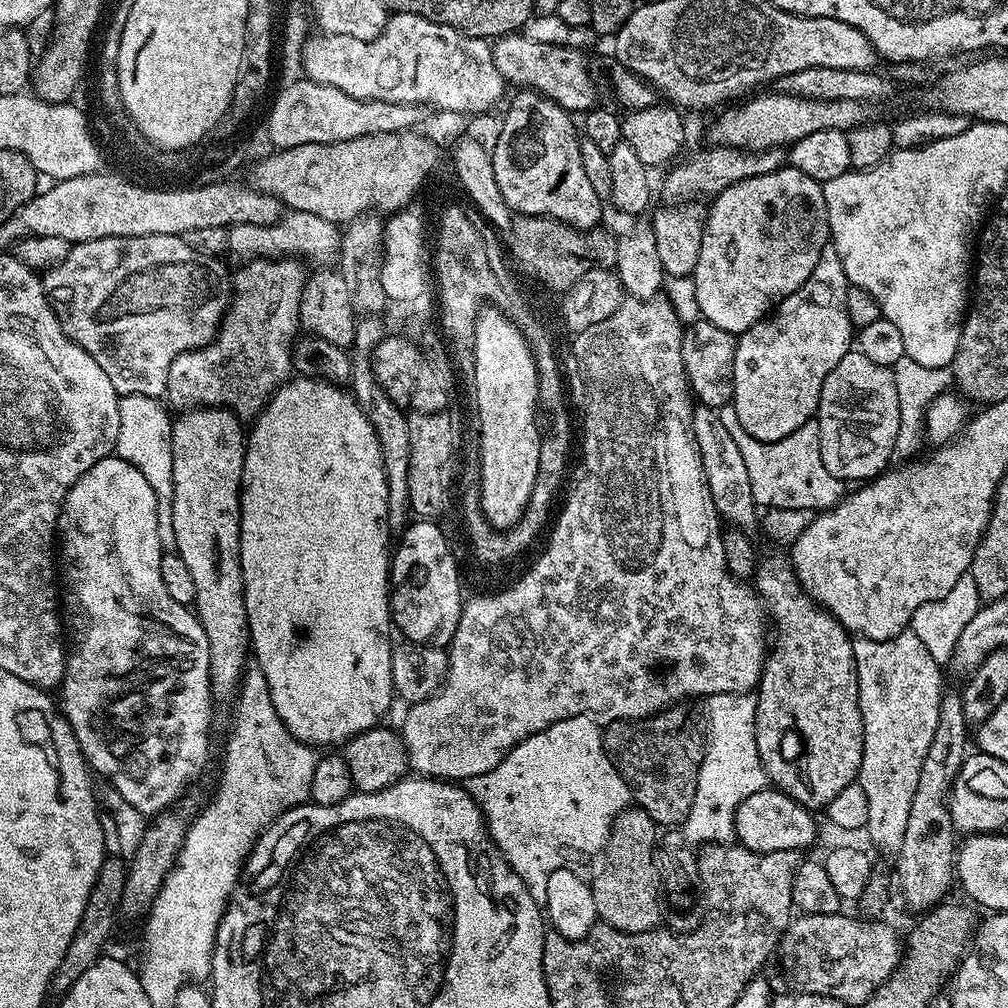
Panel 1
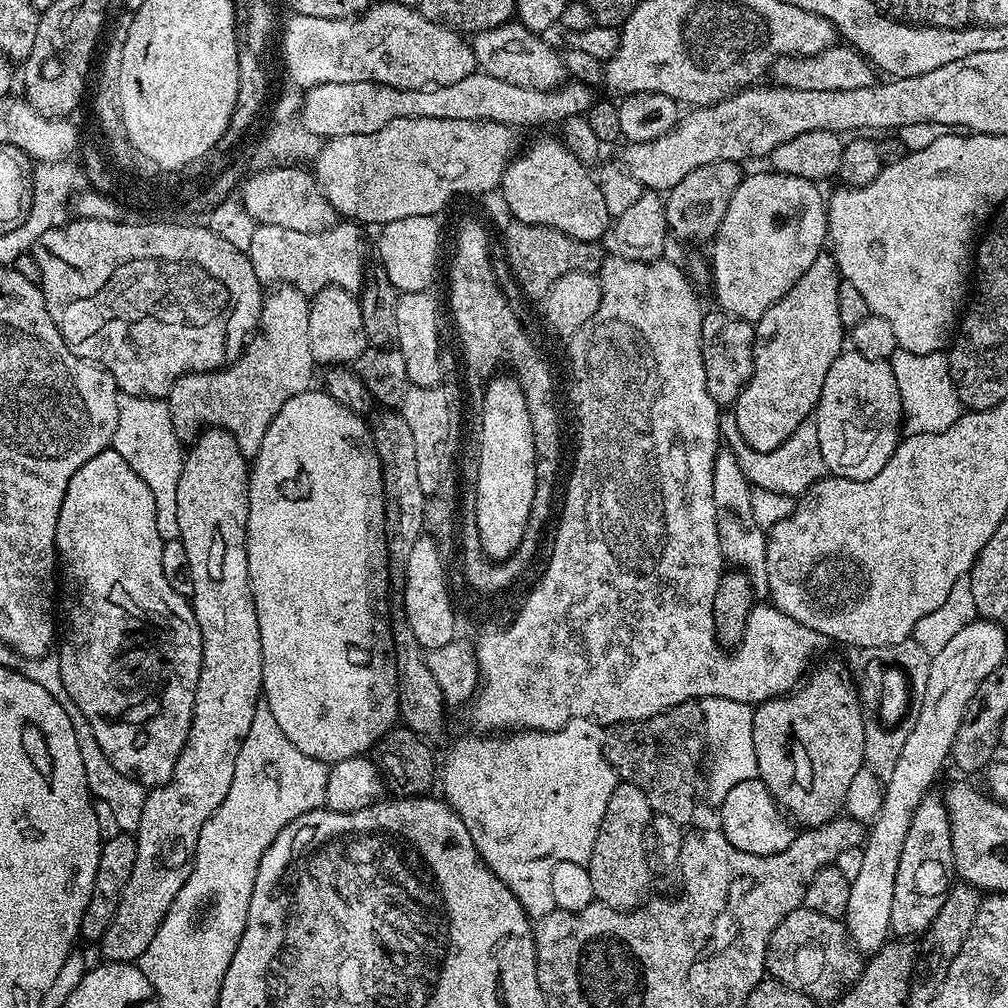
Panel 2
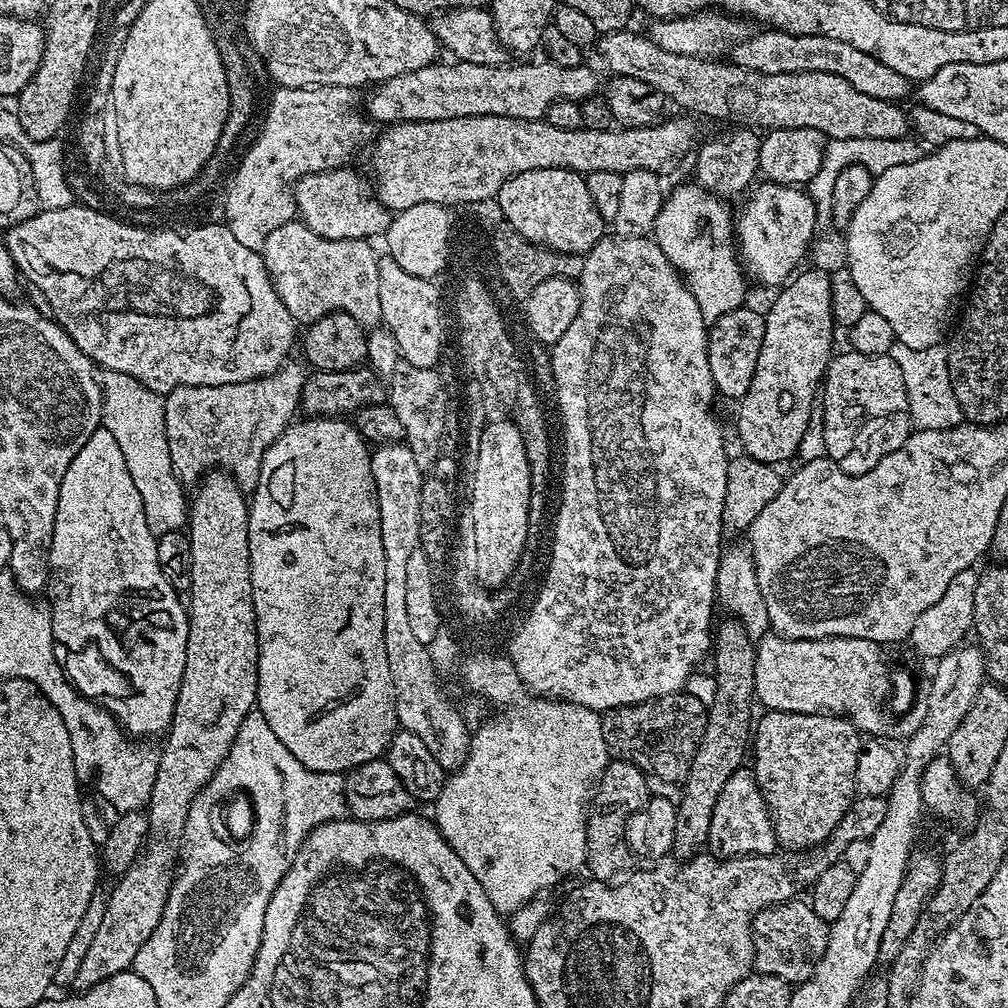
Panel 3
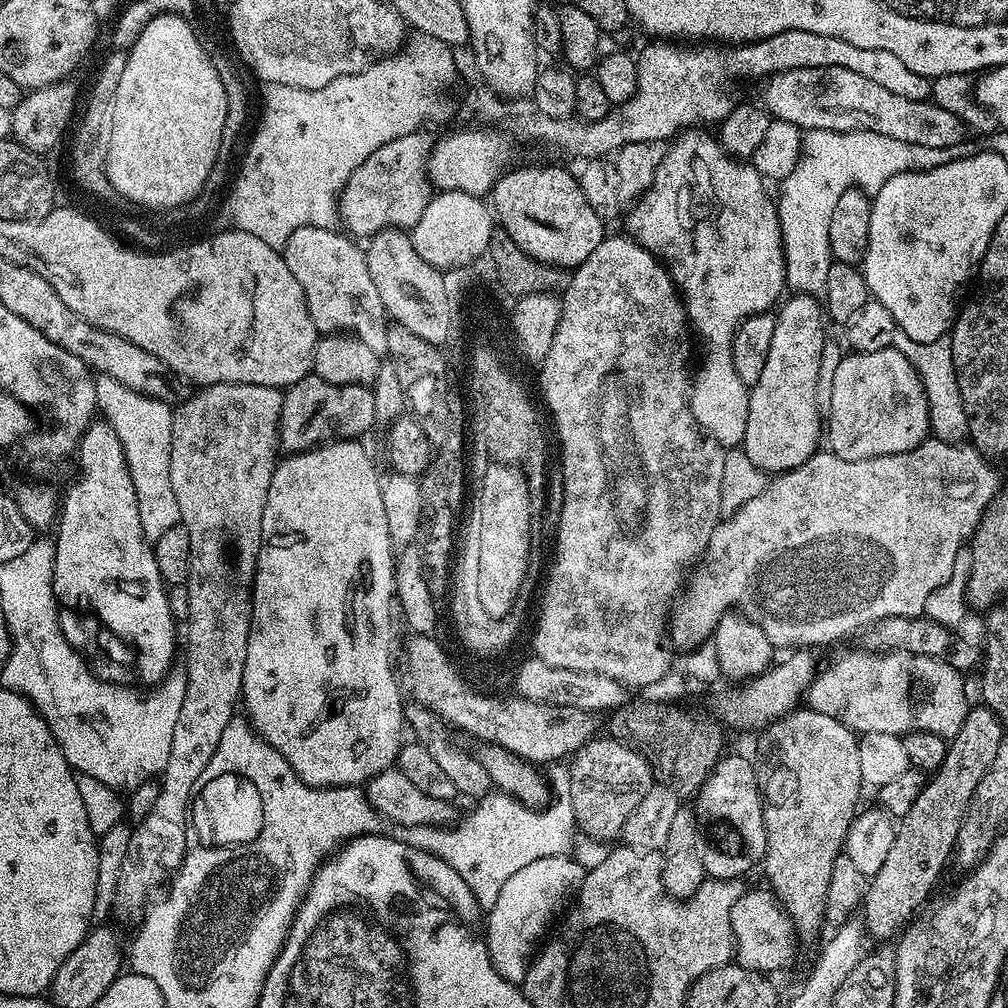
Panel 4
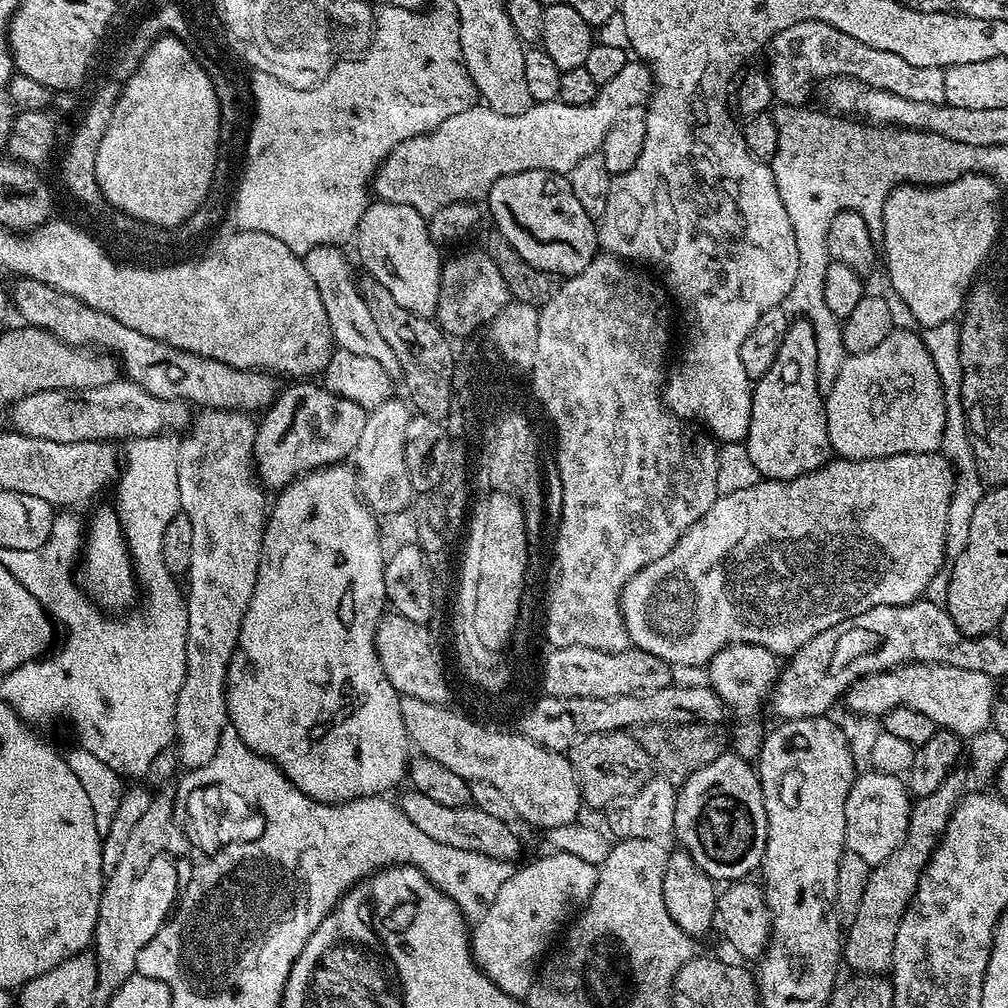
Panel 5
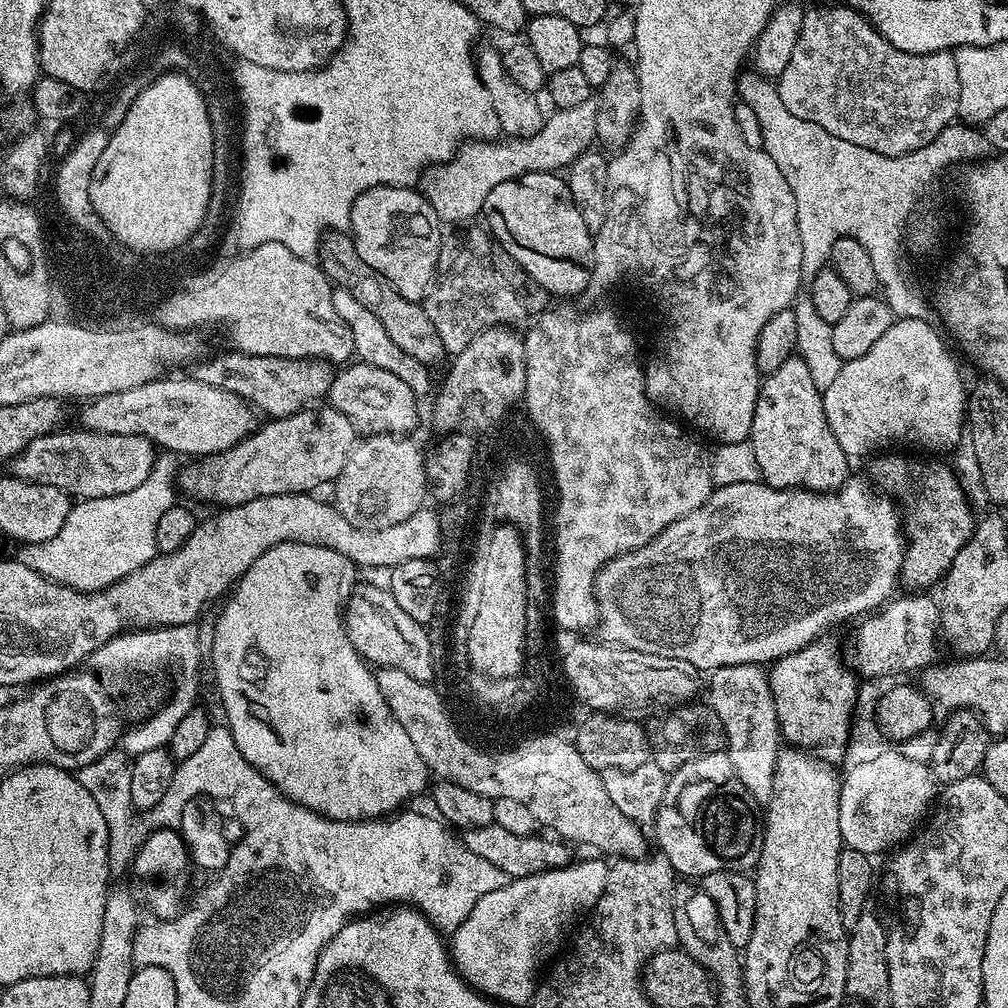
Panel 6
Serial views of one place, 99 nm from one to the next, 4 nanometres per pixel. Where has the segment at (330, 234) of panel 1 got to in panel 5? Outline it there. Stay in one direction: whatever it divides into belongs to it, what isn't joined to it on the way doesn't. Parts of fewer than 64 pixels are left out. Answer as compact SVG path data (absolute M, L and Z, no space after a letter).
M325 246L310 250L302 258L310 278L314 278L314 286L318 286L318 294L322 294L322 306L326 306L326 318L330 322L335 347L339 350L350 350L350 354L363 354L365 358L374 358L374 362L379 362L382 371L388 373L389 377L399 377L401 371L398 358L394 354L394 350L390 350L386 338L382 338L382 334L378 334L378 326L374 326L374 317L371 316L370 309L360 296L359 287L354 283L354 276L352 280L352 268L348 265L347 258L340 252L343 251L339 247Z

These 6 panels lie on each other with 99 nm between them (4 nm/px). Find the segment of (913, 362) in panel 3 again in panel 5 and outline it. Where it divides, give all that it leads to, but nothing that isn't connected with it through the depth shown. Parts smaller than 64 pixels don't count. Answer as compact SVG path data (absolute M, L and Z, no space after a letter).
M955 319L942 322L937 328L927 329L922 339L930 358L934 358L934 366L938 370L938 378L942 382L944 401L946 402L946 426L942 430L940 452L951 462L956 474L956 489L950 502L950 510L946 514L946 546L945 561L951 562L966 550L966 542L970 542L970 521L974 519L974 509L984 497L986 485L980 478L976 468L974 450L968 433L968 420L964 417L962 406L962 366L960 365L960 330Z

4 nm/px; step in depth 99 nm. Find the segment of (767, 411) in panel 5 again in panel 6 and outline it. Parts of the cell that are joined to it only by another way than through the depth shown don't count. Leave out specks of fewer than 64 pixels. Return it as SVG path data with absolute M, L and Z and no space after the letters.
M799 354L786 358L786 362L782 362L774 374L763 377L758 402L754 406L750 443L758 460L760 480L771 488L808 488L812 492L835 492L848 481L850 458L842 446L838 446L838 438L834 438L834 430L830 430L830 422L826 422L822 389L814 386L814 378L810 378L810 370Z

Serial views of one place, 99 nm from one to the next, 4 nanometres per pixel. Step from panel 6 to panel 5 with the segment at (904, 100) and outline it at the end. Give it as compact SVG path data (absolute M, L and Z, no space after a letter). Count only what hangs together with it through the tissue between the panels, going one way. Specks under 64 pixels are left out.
M803 20L798 22L798 26L790 26L790 30L782 30L773 38L770 45L771 52L772 65L766 68L766 72L771 77L775 99L784 106L803 105L815 80L828 82L837 76L848 76L851 80L869 84L872 88L898 94L898 98L910 98L910 102L945 103L947 96L944 95L947 94L948 87L950 88L945 69L934 66L910 66L910 62L898 58L898 54L890 54L886 50L866 46L866 42L858 42L858 38L850 38L850 34L844 34L842 30L821 20Z

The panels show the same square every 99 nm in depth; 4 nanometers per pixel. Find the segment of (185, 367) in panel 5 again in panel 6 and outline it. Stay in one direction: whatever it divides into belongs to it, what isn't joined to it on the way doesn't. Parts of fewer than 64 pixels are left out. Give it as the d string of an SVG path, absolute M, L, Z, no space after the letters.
M227 351L221 356L212 356L209 360L201 359L195 365L197 368L194 378L198 382L206 382L206 386L214 386L214 390L226 390L242 398L247 404L251 404L257 413L264 415L265 412L265 417L268 418L289 416L315 405L319 396L320 399L327 397L332 385L334 368L327 360L295 360L281 356L251 356L245 352Z

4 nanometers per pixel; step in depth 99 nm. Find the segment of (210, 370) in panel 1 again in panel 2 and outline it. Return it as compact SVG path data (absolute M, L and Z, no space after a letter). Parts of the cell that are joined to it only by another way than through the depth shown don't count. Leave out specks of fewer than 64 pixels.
M276 286L264 297L260 311L258 331L245 343L244 353L233 363L216 372L185 372L176 379L176 385L166 397L170 418L174 422L176 437L182 442L191 442L205 428L225 428L238 442L242 454L254 458L262 446L262 438L270 422L282 410L289 398L300 392L309 391L314 361L310 354L310 322L308 306L310 300L304 293L291 286Z

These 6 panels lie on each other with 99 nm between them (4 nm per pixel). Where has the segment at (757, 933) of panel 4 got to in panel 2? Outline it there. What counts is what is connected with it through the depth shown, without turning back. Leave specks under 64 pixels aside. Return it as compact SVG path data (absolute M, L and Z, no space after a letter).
M806 907L794 909L774 930L766 950L766 972L769 977L791 988L808 990L824 976L828 968L828 980L832 984L856 983L862 967L861 953L848 937L843 919L831 920L826 914L818 914Z

